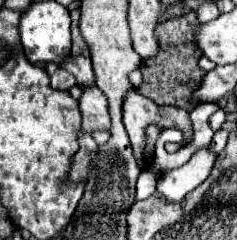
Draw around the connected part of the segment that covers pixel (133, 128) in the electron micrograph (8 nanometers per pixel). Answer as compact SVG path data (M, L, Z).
M134 89L126 97L124 103L124 125L134 149L134 157L140 165L142 171L148 167L148 157L146 157L146 127L156 125L156 127L178 127L186 133L192 133L192 123L190 115L184 109L176 107L158 107L154 101L146 99L144 95L138 95Z

